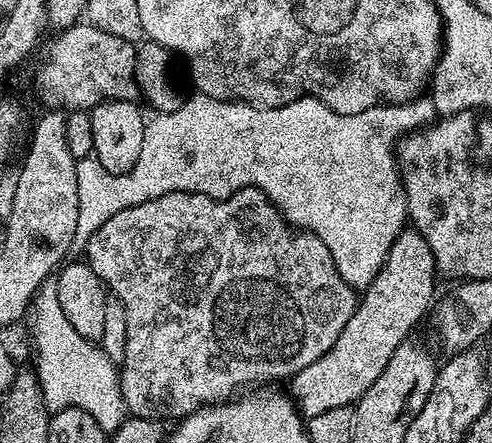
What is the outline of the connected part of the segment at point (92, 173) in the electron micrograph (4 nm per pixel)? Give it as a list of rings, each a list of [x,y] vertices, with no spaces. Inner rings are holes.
[[[192,93],[185,98],[182,106],[174,113],[169,115],[157,114],[156,119],[149,118],[144,125],[144,136],[142,137],[142,153],[138,153],[138,161],[126,173],[110,173],[102,169],[100,162],[94,158],[81,159],[77,162],[76,172],[78,173],[78,229],[76,238],[86,241],[95,233],[99,227],[106,225],[114,213],[122,213],[122,209],[130,209],[134,205],[142,205],[142,201],[154,201],[154,197],[162,197],[171,191],[193,191],[202,193],[211,199],[225,199],[230,197],[235,191],[241,191],[244,187],[257,187],[276,208],[284,214],[286,222],[301,231],[314,233],[330,249],[330,257],[334,257],[334,265],[338,273],[342,273],[342,281],[346,281],[354,289],[363,289],[378,277],[386,257],[390,253],[390,245],[400,236],[401,231],[405,230],[409,222],[408,217],[408,198],[404,192],[404,182],[400,180],[400,168],[396,162],[396,144],[404,138],[410,131],[423,129],[437,118],[437,112],[428,97],[417,97],[411,99],[409,103],[390,103],[379,107],[371,107],[362,113],[353,115],[340,115],[334,109],[330,109],[320,99],[305,97],[296,99],[293,103],[287,103],[281,107],[254,107],[251,103],[241,103],[239,101],[229,101],[227,99],[211,99],[199,93]]]

